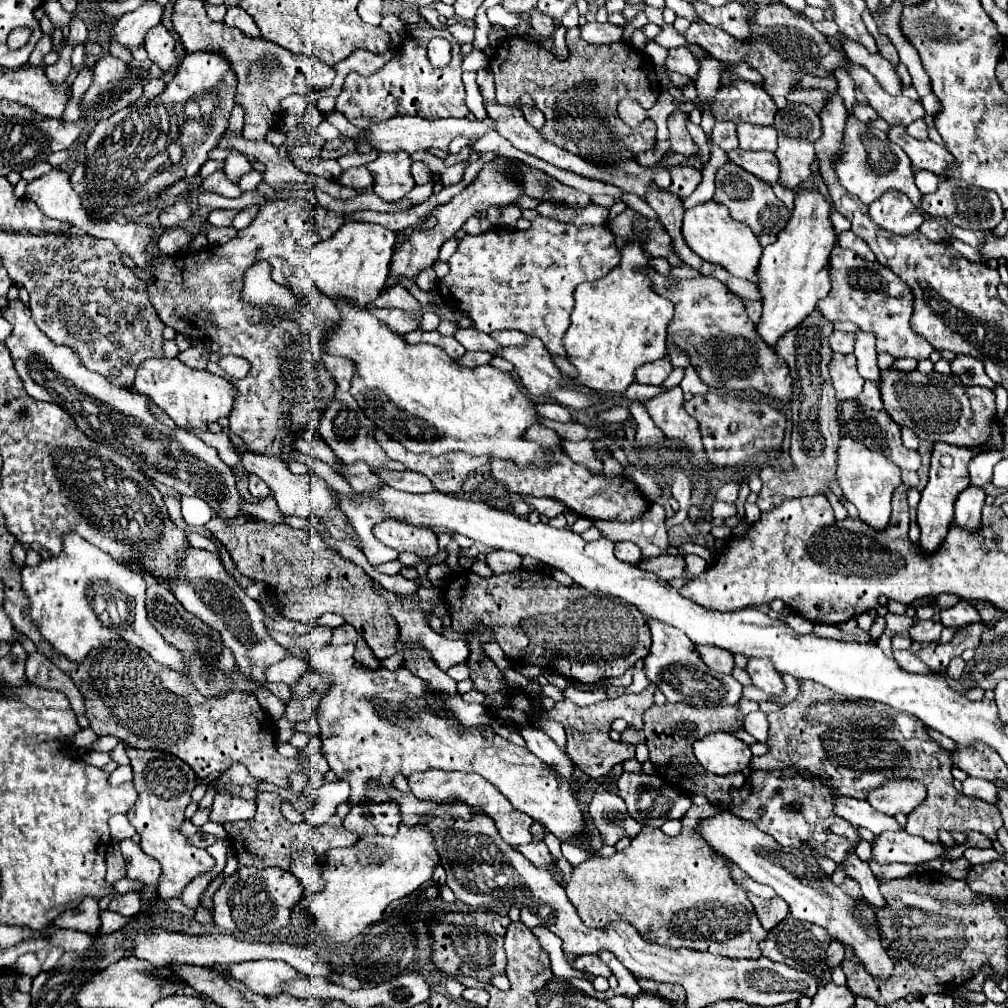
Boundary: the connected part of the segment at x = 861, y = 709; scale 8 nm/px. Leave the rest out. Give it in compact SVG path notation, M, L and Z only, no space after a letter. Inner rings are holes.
M800 679L798 681L800 691L798 697L786 705L782 705L778 711L768 713L768 723L770 723L770 735L768 735L768 745L770 751L764 757L752 757L750 767L752 769L778 769L778 767L788 767L788 765L798 765L798 769L804 775L820 775L826 777L832 787L838 789L840 795L854 797L854 799L866 799L866 795L874 789L880 787L880 781L890 781L890 779L918 779L926 787L926 799L918 805L908 815L906 831L910 835L920 835L928 841L938 841L938 831L980 831L988 835L990 839L996 839L996 831L1002 827L1002 817L998 815L996 805L986 803L982 799L966 797L964 793L958 793L952 785L952 759L950 753L940 747L936 741L928 737L924 731L922 723L914 719L912 715L902 715L900 711L894 711L892 707L886 707L882 703L870 703L870 701L850 701L842 699L840 695L834 695L830 689L822 687L820 683Z

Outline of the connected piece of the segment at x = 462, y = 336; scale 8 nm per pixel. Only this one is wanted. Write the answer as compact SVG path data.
M458 329L456 331L456 339L466 347L466 351L488 351L494 355L494 351L500 351L500 343L496 339L492 339L490 335L476 331L476 329Z

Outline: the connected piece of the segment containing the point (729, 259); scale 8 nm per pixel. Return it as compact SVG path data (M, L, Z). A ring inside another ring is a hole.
M704 201L696 207L690 207L684 213L684 223L682 223L682 235L686 245L700 255L702 259L710 261L710 263L718 263L722 265L728 273L754 281L756 283L756 267L762 255L762 247L756 239L756 235L750 231L748 225L734 221L728 211L726 205L716 203L716 201Z

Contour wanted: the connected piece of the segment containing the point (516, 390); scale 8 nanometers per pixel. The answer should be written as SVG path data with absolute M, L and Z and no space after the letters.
M338 301L336 307L342 315L342 321L330 333L326 341L326 353L352 359L356 363L358 369L352 379L350 393L366 417L378 427L386 429L386 433L400 439L408 451L430 455L442 455L450 451L464 451L476 457L490 455L492 459L512 461L520 469L550 467L550 463L556 463L556 459L550 457L538 441L526 437L526 431L540 423L540 415L536 411L536 403L522 393L522 387L510 373L504 373L492 365L482 365L476 369L460 367L436 345L408 345L402 335L388 331L386 325L382 325L368 309L360 309L344 301Z

